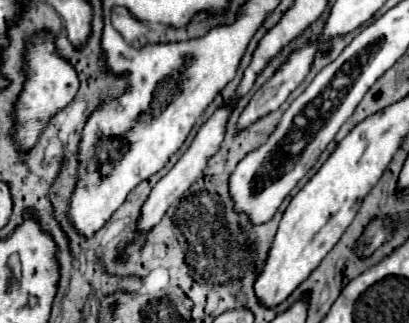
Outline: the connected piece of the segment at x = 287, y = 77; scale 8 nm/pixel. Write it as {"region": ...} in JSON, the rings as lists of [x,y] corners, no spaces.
{"region":[[[308,44],[306,48],[290,54],[286,64],[282,64],[282,68],[250,100],[250,104],[246,106],[238,120],[238,130],[244,130],[260,116],[276,110],[288,98],[288,94],[306,78],[316,50],[318,44]]]}

